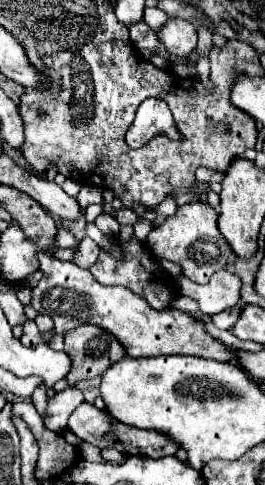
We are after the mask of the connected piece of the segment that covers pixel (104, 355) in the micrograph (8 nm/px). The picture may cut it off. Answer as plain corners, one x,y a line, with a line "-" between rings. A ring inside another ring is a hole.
80,325
64,335
64,353
68,353
72,361
66,381
68,385
76,385
100,377
108,365
114,365
124,357
124,347
104,329
98,329
96,325

